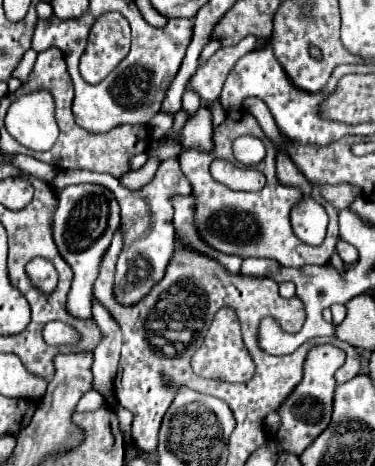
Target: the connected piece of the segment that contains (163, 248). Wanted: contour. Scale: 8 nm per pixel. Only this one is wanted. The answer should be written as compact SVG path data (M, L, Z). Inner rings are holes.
M168 159L168 161L160 163L154 179L138 191L130 191L130 189L122 187L118 183L118 179L108 173L94 173L94 171L80 171L80 169L60 171L50 185L58 193L60 187L76 185L76 183L96 183L114 193L114 197L122 209L120 231L122 231L122 239L124 239L124 247L122 247L122 251L118 255L118 263L116 263L116 297L124 305L138 303L138 299L142 299L154 287L156 281L160 281L160 277L166 271L168 259L172 257L174 223L172 223L170 197L192 193L190 181L180 171L178 159Z

